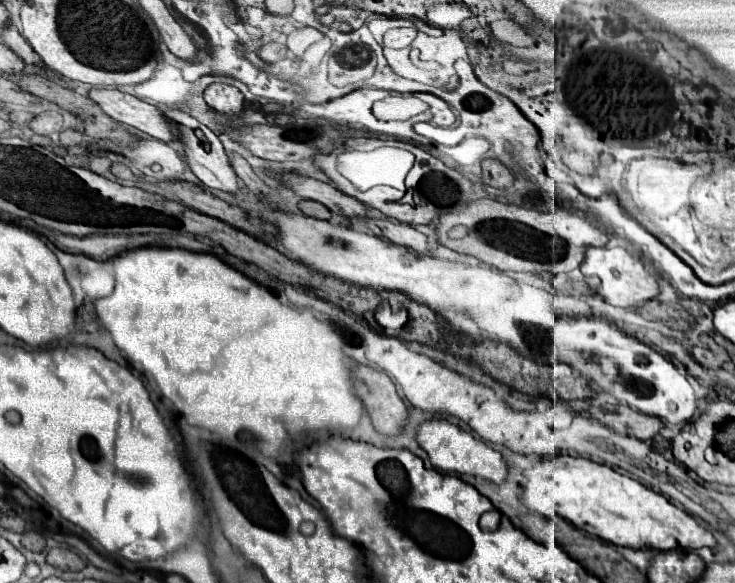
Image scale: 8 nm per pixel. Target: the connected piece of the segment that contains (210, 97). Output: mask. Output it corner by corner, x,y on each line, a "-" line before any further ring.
210,84
204,90
204,98
210,108
224,112
224,114
242,114
244,108
244,96
240,94
238,88
230,84

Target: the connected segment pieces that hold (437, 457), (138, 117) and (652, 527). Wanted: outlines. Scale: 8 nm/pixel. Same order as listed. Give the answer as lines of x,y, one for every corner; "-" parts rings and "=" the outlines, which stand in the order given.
432,418
432,420
422,422
416,428
416,440
418,440
420,448
424,448
428,452
432,466
440,472
482,476
496,484
504,482
504,478
506,478
506,462
502,460
502,456
496,450
492,450
488,444
484,444
482,440
478,440
472,434
468,434
466,430
462,430
460,426
454,426
452,422
448,422
446,418
=
92,88
88,92
88,96
110,118
114,118
138,132
144,132
162,142
170,142
176,138
168,118
162,112
158,112
152,104
148,104
132,94
124,94
118,88
=
556,456
556,458
544,458
542,462
536,462
534,466
530,466
524,472
524,476
526,476
526,484
522,486
520,502
526,508
540,512
540,500
546,498
546,502
554,504
554,510
558,516
566,518
568,522
572,522
576,528
588,532
590,536
598,536
598,538
612,542
616,546
634,546
634,548
652,548
652,550
674,550
680,546
684,550
696,550
702,546
712,548
716,544
714,536
708,530
704,530
688,512
680,510
678,506
668,502
658,492
646,488
638,480
634,480
626,474
622,476
620,472
616,472
614,468
610,468
606,464
598,464
588,458
580,458
580,456
574,456
574,458
572,456

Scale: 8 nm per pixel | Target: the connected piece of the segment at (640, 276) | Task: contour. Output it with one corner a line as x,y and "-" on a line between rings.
586,248
580,270
584,276
598,276
602,280
598,294
604,298
604,302
612,306
636,308
658,294
656,278
650,272
646,272
642,262
632,254
628,254
624,248
590,248
590,250

